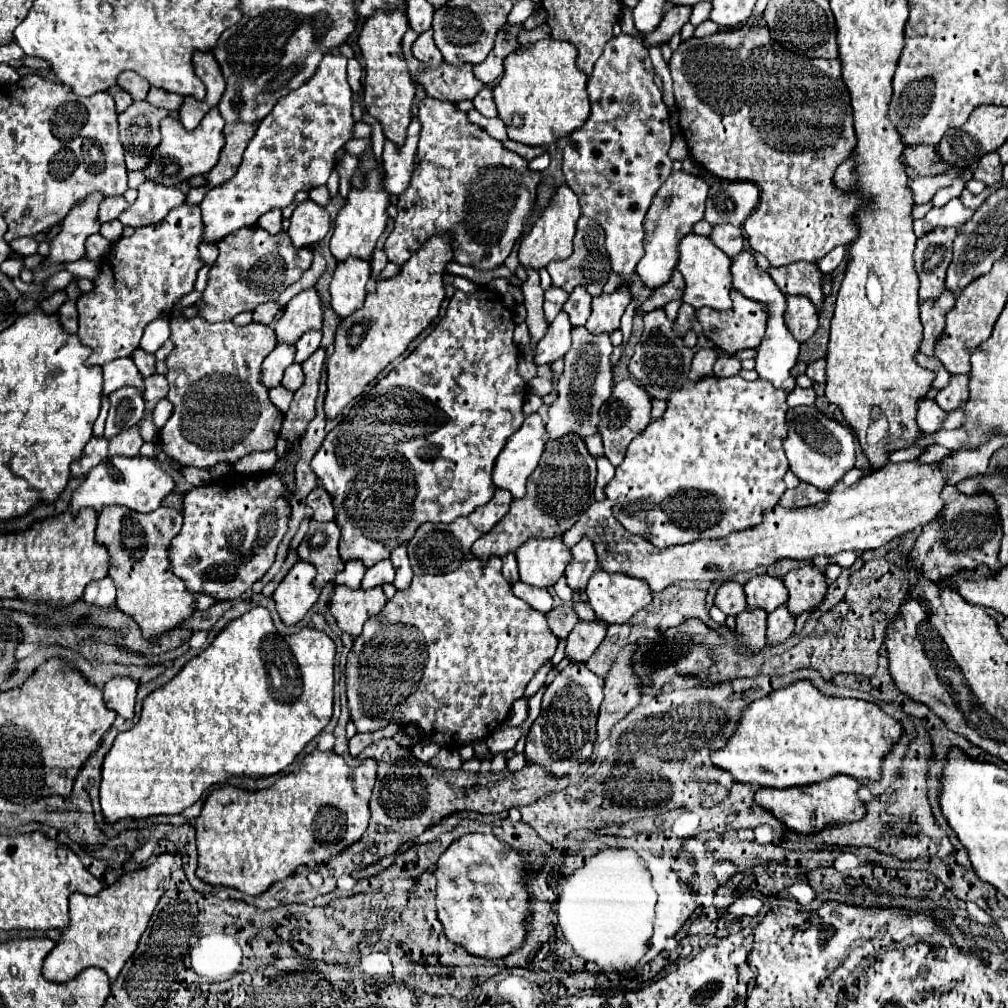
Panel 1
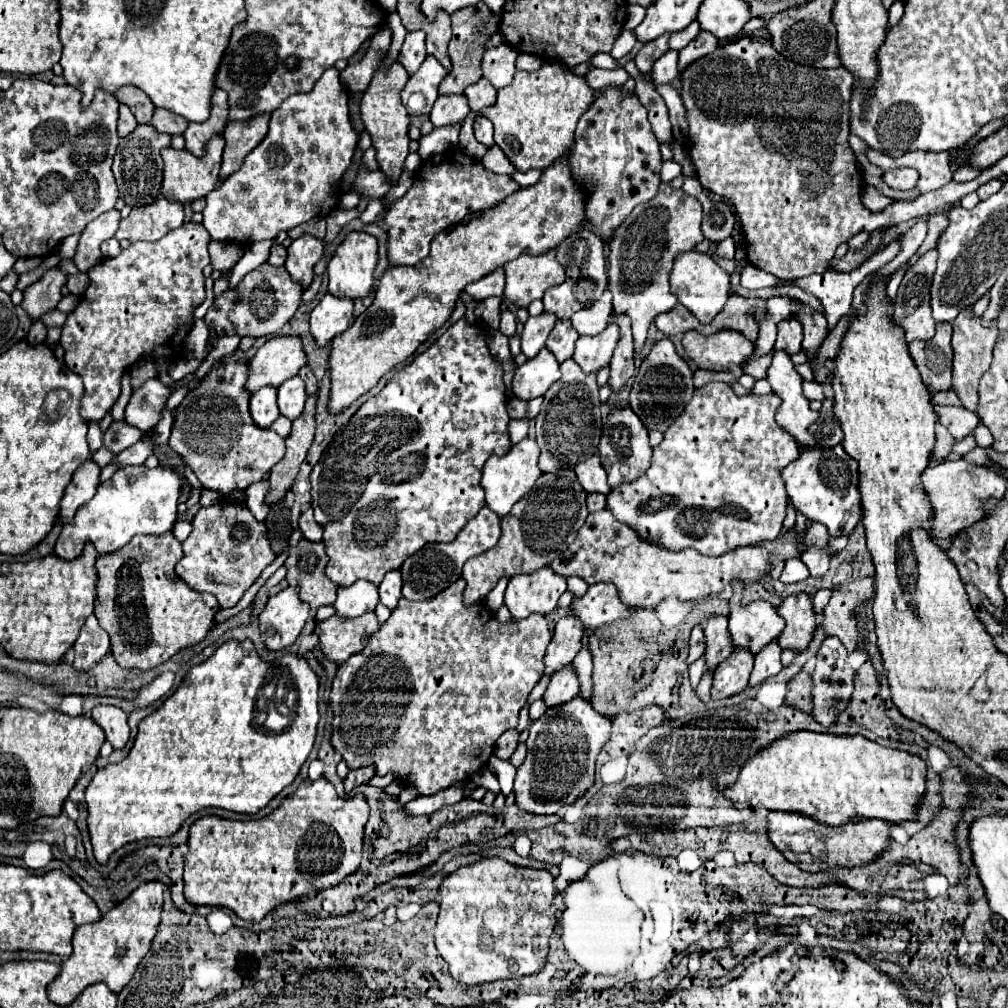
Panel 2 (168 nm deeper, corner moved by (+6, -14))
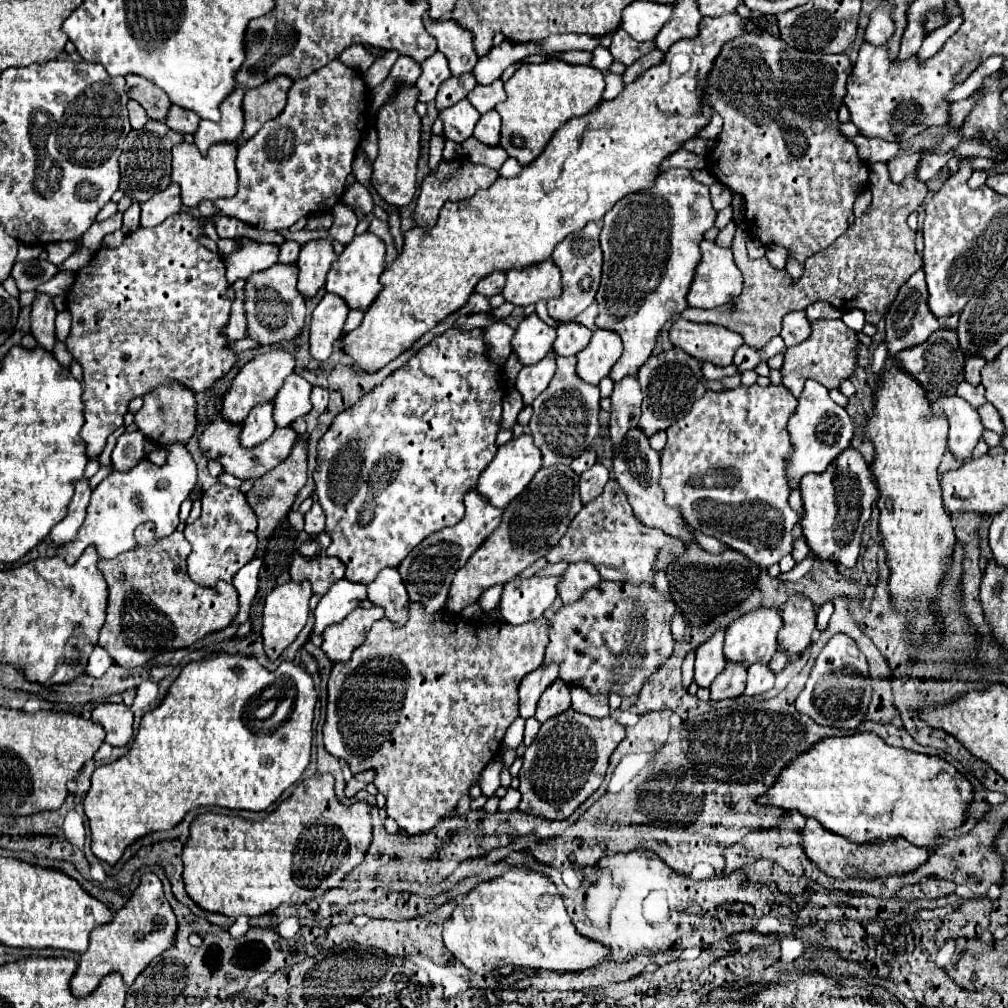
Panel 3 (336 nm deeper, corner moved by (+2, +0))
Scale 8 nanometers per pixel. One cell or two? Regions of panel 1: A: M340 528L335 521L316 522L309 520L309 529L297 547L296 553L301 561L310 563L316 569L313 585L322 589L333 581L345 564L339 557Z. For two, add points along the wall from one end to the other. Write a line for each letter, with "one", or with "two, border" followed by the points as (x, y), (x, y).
A: one

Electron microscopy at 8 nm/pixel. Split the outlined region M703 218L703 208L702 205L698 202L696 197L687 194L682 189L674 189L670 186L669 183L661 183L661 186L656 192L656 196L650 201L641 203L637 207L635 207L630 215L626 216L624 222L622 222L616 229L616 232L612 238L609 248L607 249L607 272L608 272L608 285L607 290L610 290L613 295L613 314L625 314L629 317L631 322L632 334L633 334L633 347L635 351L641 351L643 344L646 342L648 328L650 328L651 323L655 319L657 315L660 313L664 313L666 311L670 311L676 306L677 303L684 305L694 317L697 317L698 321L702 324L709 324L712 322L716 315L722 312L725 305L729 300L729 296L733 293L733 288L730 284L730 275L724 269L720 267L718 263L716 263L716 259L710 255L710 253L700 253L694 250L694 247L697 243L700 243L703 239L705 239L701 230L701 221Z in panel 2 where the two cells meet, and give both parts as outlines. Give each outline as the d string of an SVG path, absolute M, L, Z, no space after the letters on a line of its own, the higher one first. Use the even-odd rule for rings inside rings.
M661 183L656 196L650 201L635 207L616 229L609 248L607 249L608 285L613 295L613 314L625 314L631 322L633 347L641 351L646 342L648 328L657 315L670 311L679 303L672 294L669 276L673 269L676 256L686 251L693 251L697 243L705 239L701 230L703 208L696 197L682 189L674 189L669 183Z
M693 250L676 256L669 282L672 294L678 298L679 303L684 305L694 317L697 317L700 323L709 324L716 318L716 315L722 312L729 296L733 293L730 277L710 253Z

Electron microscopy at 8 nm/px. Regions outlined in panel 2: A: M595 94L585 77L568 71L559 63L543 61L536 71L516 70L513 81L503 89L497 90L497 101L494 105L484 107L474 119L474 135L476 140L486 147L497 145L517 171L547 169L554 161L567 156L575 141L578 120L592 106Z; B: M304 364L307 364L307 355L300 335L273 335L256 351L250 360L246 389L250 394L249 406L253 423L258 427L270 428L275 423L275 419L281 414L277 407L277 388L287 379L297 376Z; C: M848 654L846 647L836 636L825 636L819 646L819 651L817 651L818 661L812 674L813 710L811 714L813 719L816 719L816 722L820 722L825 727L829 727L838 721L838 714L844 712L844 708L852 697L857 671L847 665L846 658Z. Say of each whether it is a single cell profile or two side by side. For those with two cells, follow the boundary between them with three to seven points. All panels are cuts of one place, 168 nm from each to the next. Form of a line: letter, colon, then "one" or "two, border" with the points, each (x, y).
A: two, border (479, 115), (485, 116), (492, 124), (492, 137), (495, 144)
B: two, border (276, 388), (273, 385), (265, 385), (250, 395)
C: one

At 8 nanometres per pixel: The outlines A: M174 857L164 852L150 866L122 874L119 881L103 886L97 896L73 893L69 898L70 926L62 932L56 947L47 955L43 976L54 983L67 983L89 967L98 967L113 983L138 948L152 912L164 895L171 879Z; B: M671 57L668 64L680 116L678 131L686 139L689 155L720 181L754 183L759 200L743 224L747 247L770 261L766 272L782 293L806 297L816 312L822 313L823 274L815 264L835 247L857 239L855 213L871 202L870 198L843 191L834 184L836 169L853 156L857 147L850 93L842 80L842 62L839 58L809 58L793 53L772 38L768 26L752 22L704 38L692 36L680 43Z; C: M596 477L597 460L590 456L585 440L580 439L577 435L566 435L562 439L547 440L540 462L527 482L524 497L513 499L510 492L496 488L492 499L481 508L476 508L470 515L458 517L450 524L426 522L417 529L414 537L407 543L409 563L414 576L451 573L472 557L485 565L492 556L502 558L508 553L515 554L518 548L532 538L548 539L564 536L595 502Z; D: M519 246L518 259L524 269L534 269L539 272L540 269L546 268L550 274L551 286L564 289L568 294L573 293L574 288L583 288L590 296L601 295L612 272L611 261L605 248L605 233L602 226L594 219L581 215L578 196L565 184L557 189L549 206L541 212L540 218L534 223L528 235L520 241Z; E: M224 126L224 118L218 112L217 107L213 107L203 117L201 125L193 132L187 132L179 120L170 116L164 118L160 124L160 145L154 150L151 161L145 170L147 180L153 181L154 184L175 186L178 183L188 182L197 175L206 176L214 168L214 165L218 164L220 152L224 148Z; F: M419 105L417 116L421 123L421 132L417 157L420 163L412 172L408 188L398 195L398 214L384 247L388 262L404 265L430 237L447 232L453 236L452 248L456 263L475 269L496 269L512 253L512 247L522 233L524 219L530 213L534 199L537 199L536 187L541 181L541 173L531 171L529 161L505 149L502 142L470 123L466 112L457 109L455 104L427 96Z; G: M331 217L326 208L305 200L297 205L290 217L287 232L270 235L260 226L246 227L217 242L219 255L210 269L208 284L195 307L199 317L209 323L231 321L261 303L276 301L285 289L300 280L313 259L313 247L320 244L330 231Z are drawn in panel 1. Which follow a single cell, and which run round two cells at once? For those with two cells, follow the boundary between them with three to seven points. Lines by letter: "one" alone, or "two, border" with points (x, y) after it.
A: one
B: two, border (815, 263), (797, 261), (781, 266), (771, 266)
C: two, border (513, 499), (509, 503), (507, 511), (498, 522), (471, 545), (470, 552), (473, 556)
D: two, border (581, 215), (575, 224), (570, 254), (562, 260), (552, 260), (546, 267)
E: one
F: one
G: two, border (287, 231), (287, 235), (295, 247), (312, 248)

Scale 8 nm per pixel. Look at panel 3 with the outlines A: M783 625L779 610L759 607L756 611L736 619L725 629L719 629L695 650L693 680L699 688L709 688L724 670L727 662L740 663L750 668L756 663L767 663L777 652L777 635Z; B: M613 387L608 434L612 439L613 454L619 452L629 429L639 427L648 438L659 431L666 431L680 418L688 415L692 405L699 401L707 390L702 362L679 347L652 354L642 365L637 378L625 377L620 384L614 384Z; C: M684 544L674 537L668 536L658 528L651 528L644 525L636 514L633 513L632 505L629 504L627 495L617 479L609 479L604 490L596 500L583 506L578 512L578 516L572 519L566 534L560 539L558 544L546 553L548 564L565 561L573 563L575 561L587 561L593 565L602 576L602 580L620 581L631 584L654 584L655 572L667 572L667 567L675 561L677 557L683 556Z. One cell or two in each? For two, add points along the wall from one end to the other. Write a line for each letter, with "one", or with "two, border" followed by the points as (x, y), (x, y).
A: two, border (725, 630), (722, 654), (726, 662)
B: two, border (637, 378), (636, 380), (642, 393), (638, 426)
C: one

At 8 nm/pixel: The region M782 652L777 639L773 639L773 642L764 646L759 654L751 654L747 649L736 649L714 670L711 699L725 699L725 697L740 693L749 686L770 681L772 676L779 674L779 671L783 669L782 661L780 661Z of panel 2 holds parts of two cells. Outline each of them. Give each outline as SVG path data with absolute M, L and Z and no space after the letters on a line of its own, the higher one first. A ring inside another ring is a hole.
M773 639L773 642L764 646L759 654L755 654L752 674L749 677L749 686L770 681L772 676L779 674L779 671L783 669L782 661L780 661L782 652L777 639Z
M736 649L714 670L711 699L721 700L749 687L755 654Z

